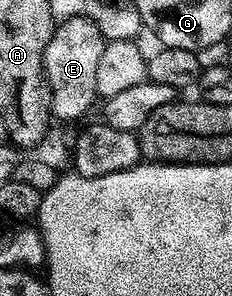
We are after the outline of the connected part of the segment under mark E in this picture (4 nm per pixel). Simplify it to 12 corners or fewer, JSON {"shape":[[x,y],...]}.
{"shape":[[70,16],[45,46],[43,74],[56,121],[97,100],[103,35]]}

